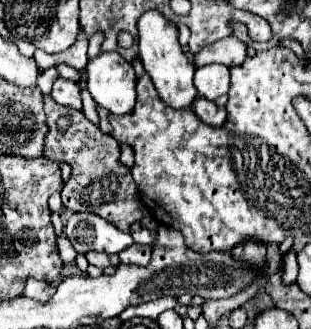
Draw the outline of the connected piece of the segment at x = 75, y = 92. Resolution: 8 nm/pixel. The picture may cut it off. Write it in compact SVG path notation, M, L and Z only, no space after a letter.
M56 78L56 80L54 80L54 86L52 86L50 96L52 96L58 104L64 104L64 106L70 106L70 108L76 108L76 110L80 110L80 108L82 108L80 88L78 88L78 84L76 84L76 82L72 82L72 80Z

